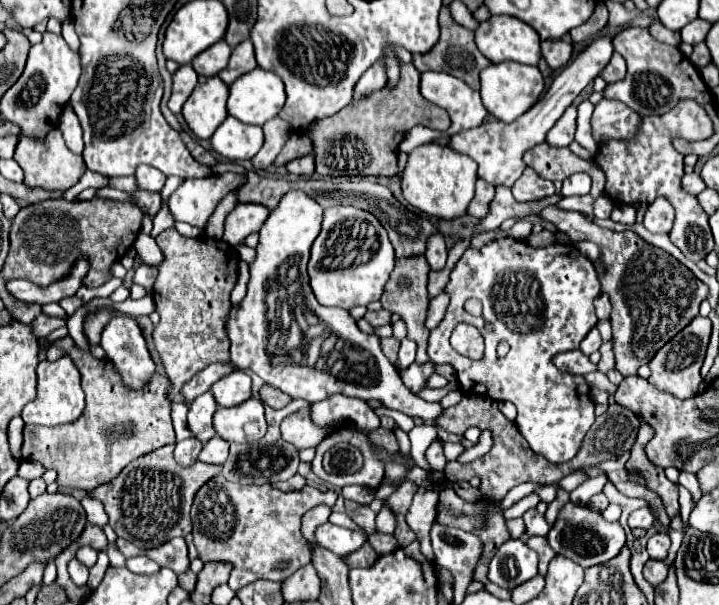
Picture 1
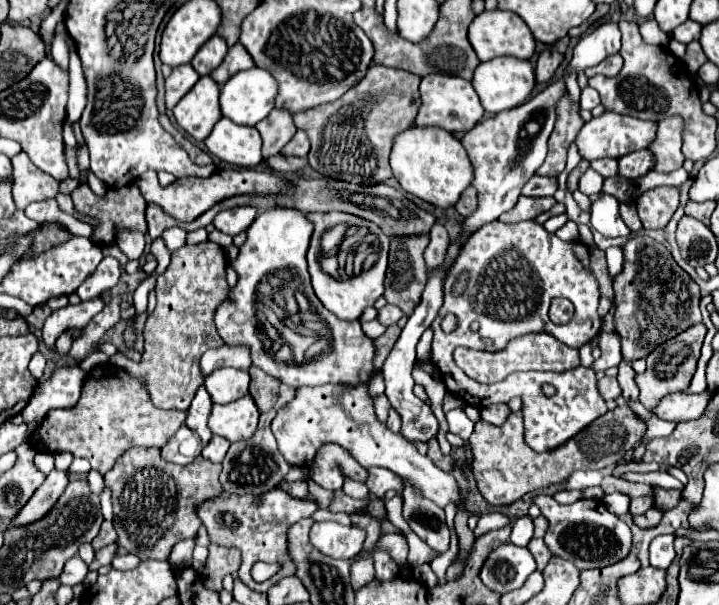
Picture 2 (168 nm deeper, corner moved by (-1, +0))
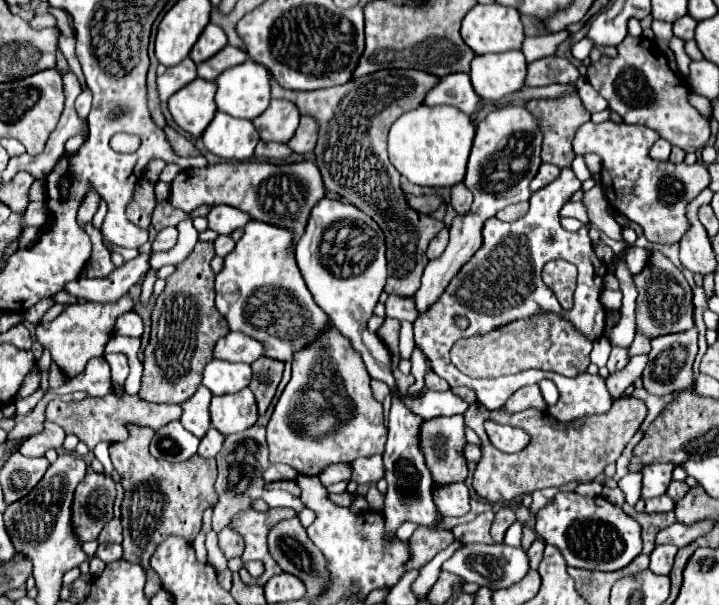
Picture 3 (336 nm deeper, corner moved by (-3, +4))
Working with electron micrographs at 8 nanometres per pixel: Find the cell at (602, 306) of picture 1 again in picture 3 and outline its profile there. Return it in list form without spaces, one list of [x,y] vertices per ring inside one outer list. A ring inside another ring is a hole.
[[[604,289],[602,291],[602,303],[608,307],[608,309],[620,309],[620,301],[622,301],[622,293],[620,291],[610,291],[610,289]]]

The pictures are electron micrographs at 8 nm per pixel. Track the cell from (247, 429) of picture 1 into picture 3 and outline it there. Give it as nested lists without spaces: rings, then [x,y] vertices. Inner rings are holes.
[[[242,389],[234,395],[212,397],[210,419],[222,435],[240,433],[242,429],[252,427],[258,419],[254,393],[250,389]]]

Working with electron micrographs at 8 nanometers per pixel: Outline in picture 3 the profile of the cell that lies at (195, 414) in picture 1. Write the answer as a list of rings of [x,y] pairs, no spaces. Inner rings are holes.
[[[200,385],[198,391],[182,403],[184,413],[182,413],[180,421],[196,437],[204,437],[210,427],[210,413],[208,413],[210,399],[212,399],[212,393],[208,393],[208,389],[204,389],[204,385]]]

